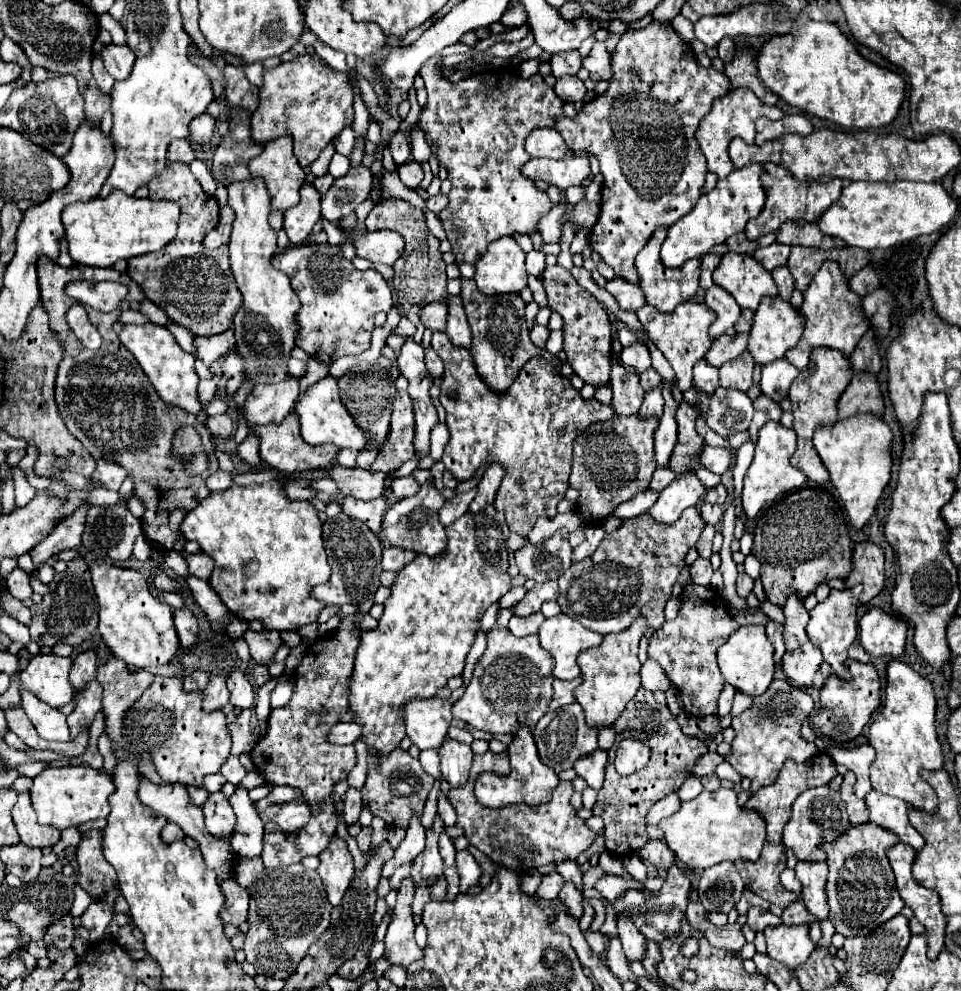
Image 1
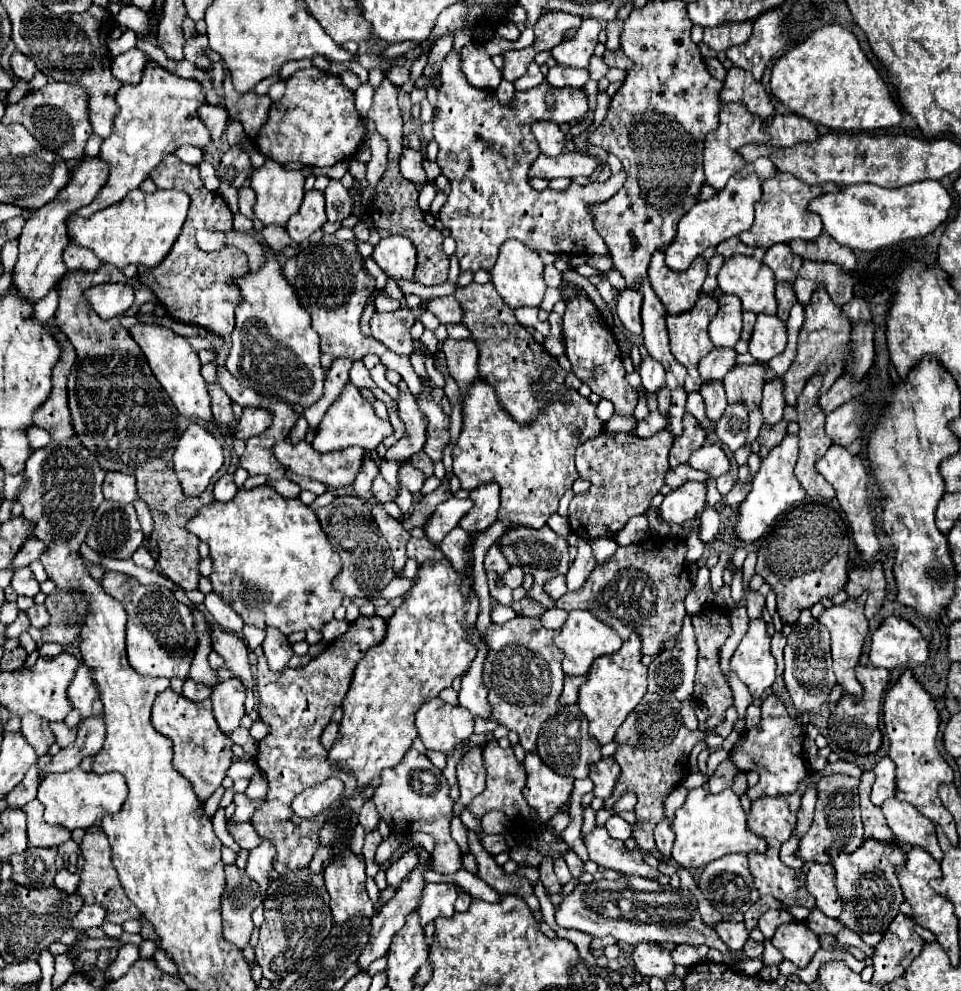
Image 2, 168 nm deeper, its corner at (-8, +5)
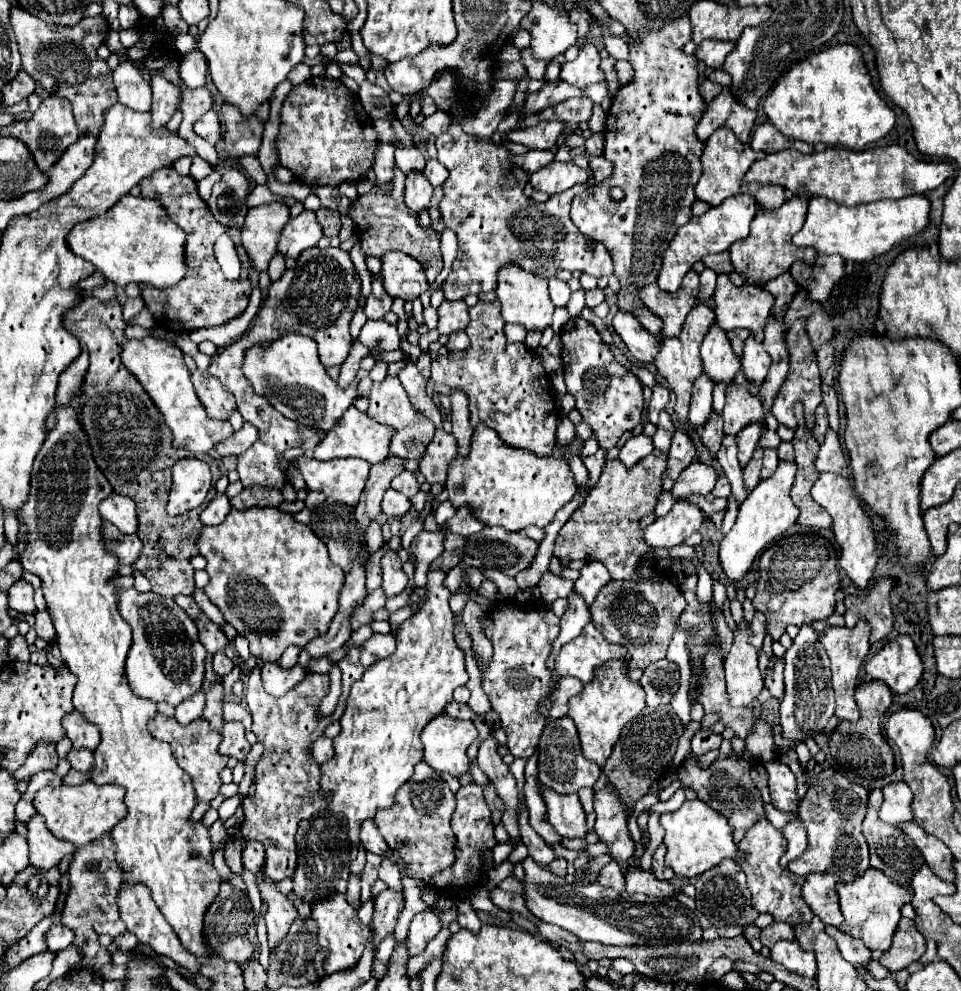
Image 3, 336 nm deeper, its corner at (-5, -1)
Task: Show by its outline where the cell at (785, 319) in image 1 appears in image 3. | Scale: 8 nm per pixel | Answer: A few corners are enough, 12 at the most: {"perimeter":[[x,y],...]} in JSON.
{"perimeter":[[748,336],[740,364],[746,382],[760,386],[772,360]]}

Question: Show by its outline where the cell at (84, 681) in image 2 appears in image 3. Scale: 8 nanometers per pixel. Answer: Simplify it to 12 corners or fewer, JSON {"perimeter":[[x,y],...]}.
{"perimeter":[[80,712],[64,716],[72,748],[96,750],[100,732]]}

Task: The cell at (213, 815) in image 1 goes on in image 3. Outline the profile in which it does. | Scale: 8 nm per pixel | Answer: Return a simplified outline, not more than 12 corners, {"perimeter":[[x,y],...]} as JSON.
{"perimeter":[[246,842],[242,860],[250,872],[264,866],[264,846]]}

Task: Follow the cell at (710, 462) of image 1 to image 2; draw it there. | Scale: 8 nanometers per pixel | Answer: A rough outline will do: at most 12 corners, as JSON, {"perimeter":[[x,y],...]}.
{"perimeter":[[703,444],[689,464],[715,476],[729,472],[727,454],[717,444]]}

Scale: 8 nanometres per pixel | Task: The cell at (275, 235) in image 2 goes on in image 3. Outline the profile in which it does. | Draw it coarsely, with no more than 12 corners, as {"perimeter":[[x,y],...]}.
{"perimeter":[[278,254],[270,260],[268,268],[272,282],[284,274],[284,256]]}

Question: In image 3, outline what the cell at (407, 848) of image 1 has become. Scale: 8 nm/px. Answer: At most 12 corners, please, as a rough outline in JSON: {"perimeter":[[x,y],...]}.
{"perimeter":[[394,890],[374,896],[374,948],[394,932],[404,898]]}

